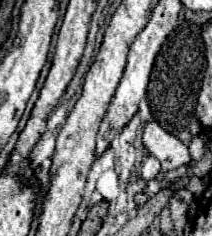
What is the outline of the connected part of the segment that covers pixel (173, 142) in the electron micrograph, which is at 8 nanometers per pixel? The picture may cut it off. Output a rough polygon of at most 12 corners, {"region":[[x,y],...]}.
{"region":[[156,121],[146,123],[142,139],[162,169],[190,163],[188,147]]}

